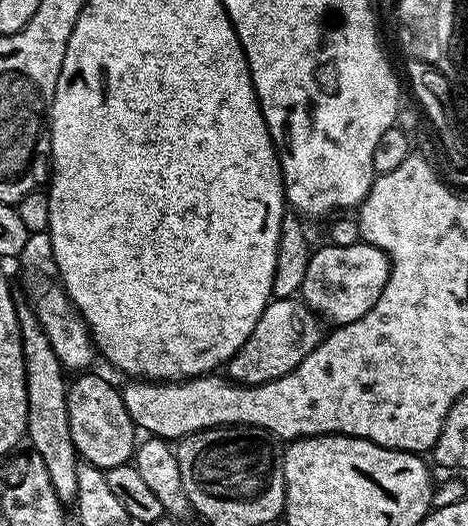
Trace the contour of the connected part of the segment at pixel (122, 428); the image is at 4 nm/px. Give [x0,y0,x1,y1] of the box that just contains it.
[66,374,136,470]

